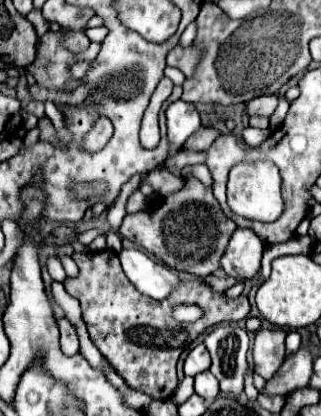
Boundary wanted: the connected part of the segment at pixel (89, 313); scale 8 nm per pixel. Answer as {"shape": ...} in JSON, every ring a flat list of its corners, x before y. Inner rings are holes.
{"shape":[[111,249,95,253,73,253,73,261,79,267,77,279,67,279,63,285,69,295,79,299,81,317,87,325,93,345,111,363,111,367,125,379,131,389,141,389,151,399,169,399,177,387,177,359,197,335,207,327,223,321,241,321,249,315,249,301,245,295,227,299,221,293,211,291,199,279,181,279,167,299,155,301,135,289,125,277,117,253],[179,303,195,303,205,309,203,317,195,323,177,323,171,311]]}

